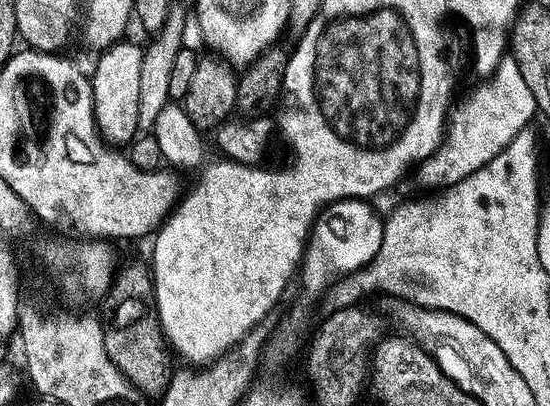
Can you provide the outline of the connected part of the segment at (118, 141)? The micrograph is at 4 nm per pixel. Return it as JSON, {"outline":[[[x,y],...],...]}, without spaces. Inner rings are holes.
{"outline":[[[119,43],[105,50],[92,72],[94,86],[94,110],[98,132],[111,147],[130,147],[139,136],[140,130],[140,75],[143,74],[143,46]]]}

